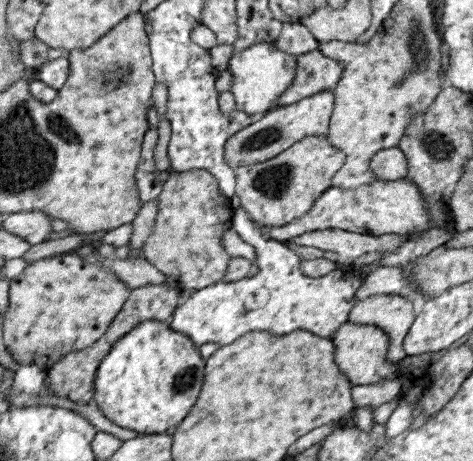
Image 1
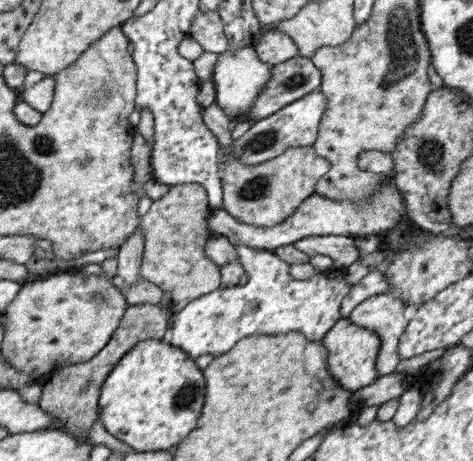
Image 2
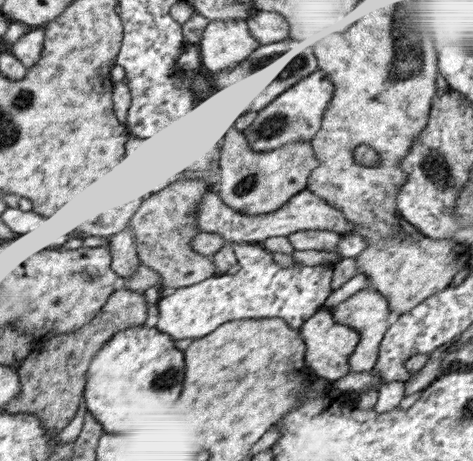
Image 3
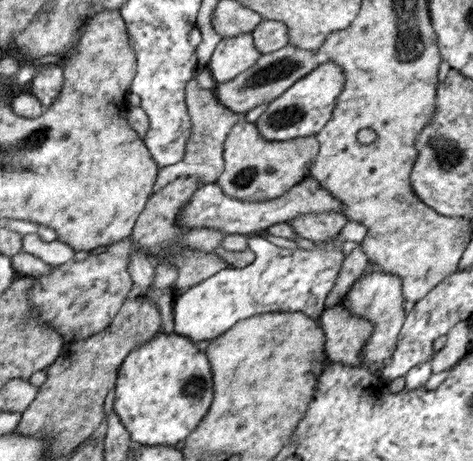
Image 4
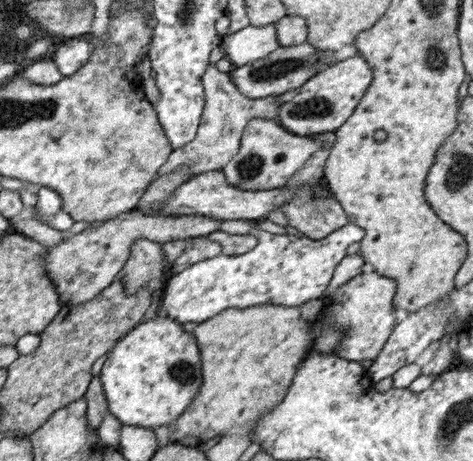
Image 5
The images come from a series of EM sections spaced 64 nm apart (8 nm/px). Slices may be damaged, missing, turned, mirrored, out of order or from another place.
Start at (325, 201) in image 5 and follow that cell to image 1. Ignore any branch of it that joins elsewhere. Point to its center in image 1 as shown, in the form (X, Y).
(349, 246)

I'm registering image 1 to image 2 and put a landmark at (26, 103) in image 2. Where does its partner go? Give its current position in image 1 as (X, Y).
(41, 83)

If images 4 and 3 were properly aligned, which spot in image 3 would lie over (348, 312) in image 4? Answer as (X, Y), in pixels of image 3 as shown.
(327, 323)

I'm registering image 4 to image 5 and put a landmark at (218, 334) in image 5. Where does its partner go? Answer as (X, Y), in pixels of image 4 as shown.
(228, 349)

